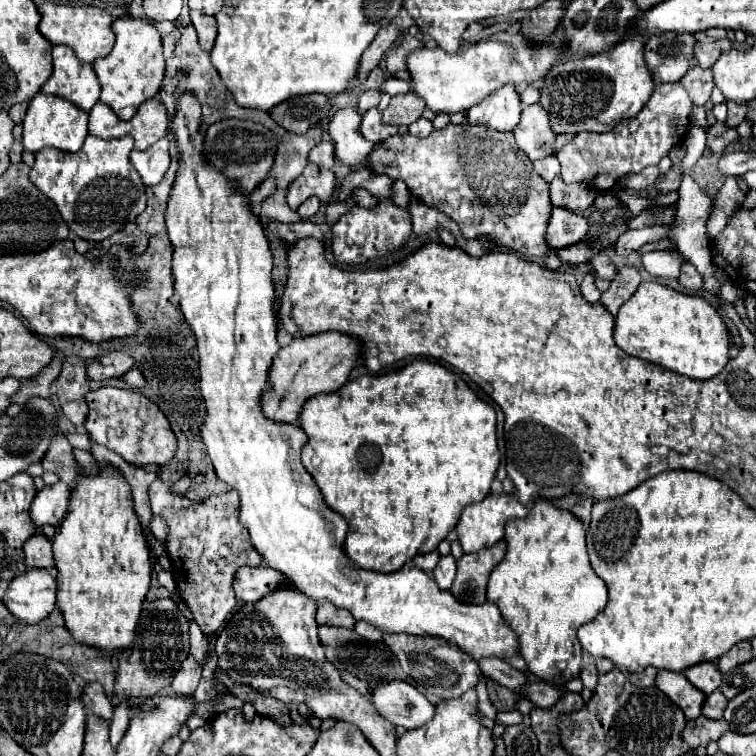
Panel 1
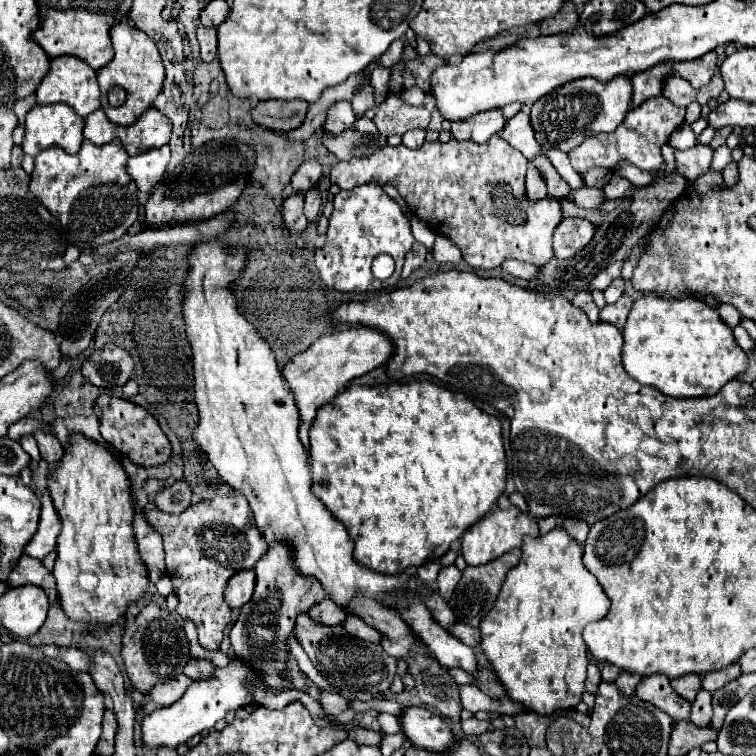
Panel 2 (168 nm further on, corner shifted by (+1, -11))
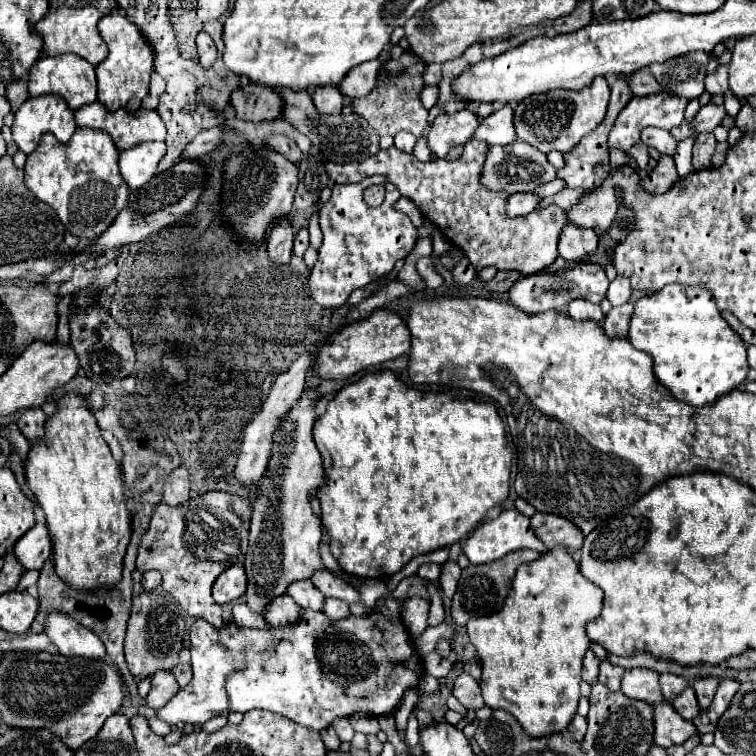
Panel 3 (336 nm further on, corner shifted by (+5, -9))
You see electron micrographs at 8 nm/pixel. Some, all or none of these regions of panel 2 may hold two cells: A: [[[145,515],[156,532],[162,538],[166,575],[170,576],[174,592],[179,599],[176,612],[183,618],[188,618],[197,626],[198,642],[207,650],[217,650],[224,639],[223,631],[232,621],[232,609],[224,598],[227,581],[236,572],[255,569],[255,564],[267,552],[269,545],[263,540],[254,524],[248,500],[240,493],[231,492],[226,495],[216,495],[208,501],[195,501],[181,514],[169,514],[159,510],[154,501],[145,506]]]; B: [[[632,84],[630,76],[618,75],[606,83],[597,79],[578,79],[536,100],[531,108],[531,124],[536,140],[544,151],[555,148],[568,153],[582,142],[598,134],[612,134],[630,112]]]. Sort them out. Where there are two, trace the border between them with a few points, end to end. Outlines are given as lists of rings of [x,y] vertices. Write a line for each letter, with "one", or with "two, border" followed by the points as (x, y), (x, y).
A: one
B: one

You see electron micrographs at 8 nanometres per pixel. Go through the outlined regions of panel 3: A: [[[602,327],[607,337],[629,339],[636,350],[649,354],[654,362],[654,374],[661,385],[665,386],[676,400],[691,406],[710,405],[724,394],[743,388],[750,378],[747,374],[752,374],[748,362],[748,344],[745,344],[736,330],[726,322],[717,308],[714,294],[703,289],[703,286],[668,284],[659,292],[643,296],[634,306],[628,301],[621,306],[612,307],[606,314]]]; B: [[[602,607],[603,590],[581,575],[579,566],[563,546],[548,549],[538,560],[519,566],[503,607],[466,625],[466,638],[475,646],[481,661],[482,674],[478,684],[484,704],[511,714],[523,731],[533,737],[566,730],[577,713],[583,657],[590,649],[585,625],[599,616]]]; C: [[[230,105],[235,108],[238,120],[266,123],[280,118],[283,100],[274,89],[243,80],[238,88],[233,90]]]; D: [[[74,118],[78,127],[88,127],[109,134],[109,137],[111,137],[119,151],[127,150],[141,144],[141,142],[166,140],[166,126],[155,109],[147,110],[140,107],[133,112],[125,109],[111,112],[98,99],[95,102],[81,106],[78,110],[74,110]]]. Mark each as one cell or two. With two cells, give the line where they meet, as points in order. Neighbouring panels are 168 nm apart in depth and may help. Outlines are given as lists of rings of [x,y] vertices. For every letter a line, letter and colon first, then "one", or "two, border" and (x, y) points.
A: two, border (634, 306), (629, 321), (628, 338)
B: one
C: one
D: one

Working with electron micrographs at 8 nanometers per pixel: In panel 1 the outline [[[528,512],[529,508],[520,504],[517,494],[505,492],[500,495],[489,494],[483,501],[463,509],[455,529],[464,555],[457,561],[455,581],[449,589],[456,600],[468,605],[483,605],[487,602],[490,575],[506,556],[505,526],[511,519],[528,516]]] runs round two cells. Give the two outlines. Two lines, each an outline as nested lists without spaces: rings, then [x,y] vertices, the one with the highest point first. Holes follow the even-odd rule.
[[[505,492],[500,495],[489,494],[483,501],[466,506],[455,527],[464,554],[478,553],[487,549],[487,547],[496,545],[496,543],[505,538],[506,524],[511,519],[528,516],[528,512],[529,508],[520,504],[517,494]]]
[[[503,538],[496,545],[478,553],[467,553],[457,561],[455,581],[449,589],[461,603],[483,605],[487,602],[488,580],[496,565],[504,559],[507,542]]]

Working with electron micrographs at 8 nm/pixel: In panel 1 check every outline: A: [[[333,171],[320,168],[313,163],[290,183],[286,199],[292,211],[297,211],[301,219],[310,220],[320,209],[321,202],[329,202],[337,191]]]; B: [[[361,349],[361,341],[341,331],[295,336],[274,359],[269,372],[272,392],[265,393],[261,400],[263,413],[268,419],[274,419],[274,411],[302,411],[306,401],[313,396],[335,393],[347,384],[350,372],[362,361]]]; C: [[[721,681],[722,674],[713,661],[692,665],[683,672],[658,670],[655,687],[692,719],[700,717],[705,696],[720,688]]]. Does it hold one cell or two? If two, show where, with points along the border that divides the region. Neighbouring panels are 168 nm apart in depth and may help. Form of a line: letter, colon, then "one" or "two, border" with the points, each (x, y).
A: two, border (321, 201), (314, 195), (308, 196), (299, 205), (297, 210)
B: one
C: two, border (683, 672), (682, 674), (695, 688), (706, 694)

